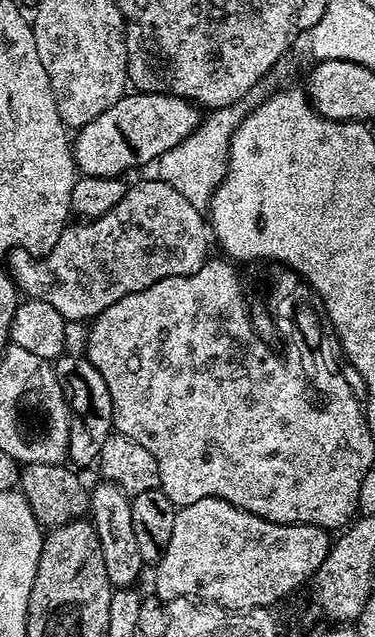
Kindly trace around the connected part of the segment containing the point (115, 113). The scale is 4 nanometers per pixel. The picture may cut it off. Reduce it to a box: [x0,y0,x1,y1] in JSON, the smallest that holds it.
[72,93,202,177]

